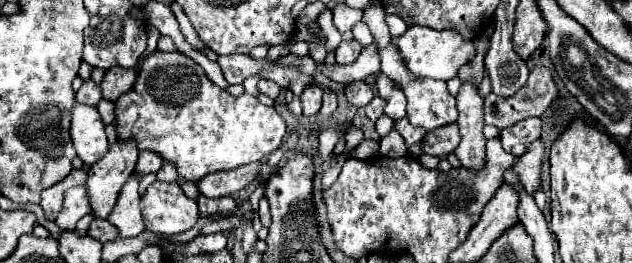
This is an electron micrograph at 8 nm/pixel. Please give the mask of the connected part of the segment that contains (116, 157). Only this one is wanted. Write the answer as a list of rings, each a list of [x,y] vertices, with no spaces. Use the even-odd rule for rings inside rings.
[[[126,141],[126,143],[114,143],[114,147],[102,157],[102,161],[96,161],[90,171],[88,171],[88,201],[90,201],[90,213],[98,219],[108,219],[108,215],[112,213],[116,201],[118,201],[118,193],[122,189],[122,185],[128,181],[128,177],[132,175],[134,167],[138,161],[138,149],[134,141]]]

